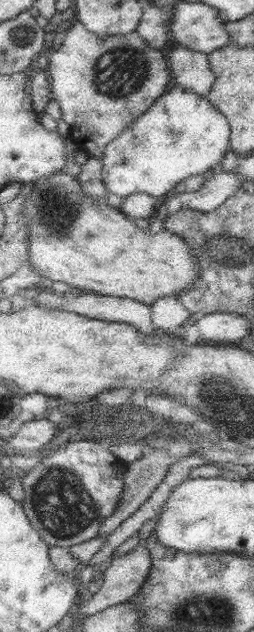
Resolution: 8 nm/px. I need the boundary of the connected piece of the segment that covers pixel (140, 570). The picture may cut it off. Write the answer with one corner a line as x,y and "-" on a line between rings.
159,515
143,524
142,528
138,531
139,544
132,551
109,561
108,567
104,571
104,582
102,586
96,594
92,595
92,599
80,601
79,607
76,608
76,616
90,616
107,607
127,602
133,595
137,595
141,591
141,585
145,583
145,579
149,575
149,569
151,569
151,558
149,558
145,539
154,531
157,519
159,519

